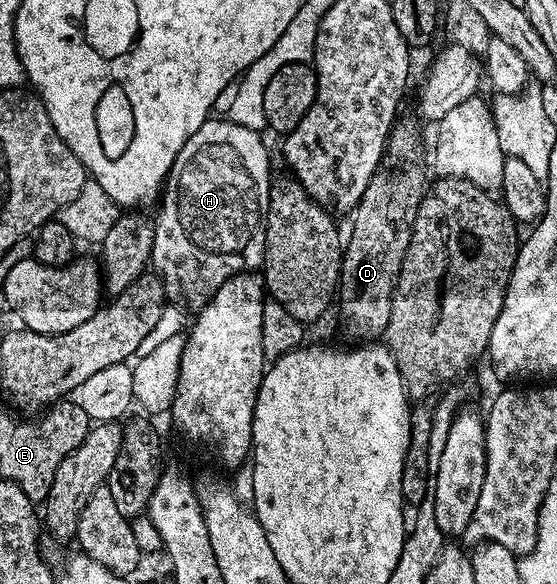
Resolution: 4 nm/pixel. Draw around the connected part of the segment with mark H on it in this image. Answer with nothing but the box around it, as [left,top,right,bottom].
[151,118,271,310]

